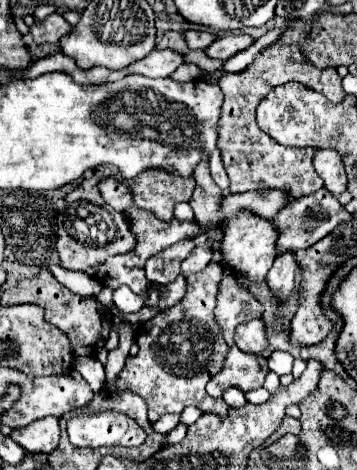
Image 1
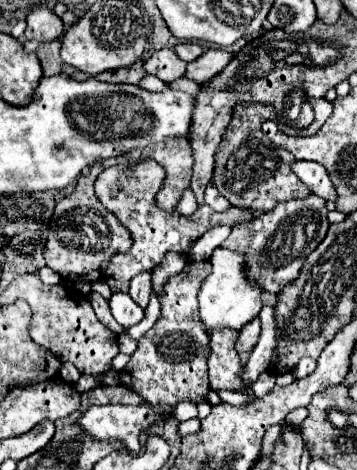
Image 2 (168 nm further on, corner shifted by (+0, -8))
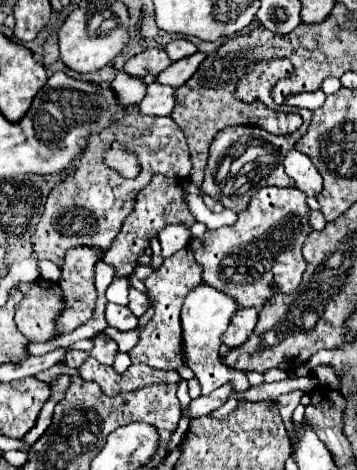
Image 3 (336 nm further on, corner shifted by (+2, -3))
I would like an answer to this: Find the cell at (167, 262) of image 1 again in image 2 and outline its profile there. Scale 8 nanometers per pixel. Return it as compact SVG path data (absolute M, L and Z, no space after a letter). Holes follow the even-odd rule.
M154 268L148 270L148 272L140 272L140 276L134 276L132 282L130 282L130 296L142 308L148 306L148 300L150 300L150 294L152 294L152 274L154 274Z

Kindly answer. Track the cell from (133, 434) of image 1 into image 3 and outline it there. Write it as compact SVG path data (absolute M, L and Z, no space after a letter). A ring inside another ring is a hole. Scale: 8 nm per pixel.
M188 247L166 257L164 265L144 279L146 293L154 305L154 317L140 331L138 343L128 351L132 363L146 363L152 369L174 369L174 367L184 365L182 357L180 357L180 351L182 351L180 309L182 309L186 295L196 285L200 285L200 279L202 279L202 267L198 267L198 263L196 263L196 259Z

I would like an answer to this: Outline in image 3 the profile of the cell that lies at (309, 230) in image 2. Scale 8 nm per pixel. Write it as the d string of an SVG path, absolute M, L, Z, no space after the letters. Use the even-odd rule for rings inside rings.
M262 187L250 197L248 209L238 215L236 225L206 231L202 237L190 241L190 249L194 251L194 257L202 267L202 283L210 287L218 287L218 291L230 295L238 303L238 307L262 309L264 303L276 291L282 291L284 295L294 295L294 291L298 289L302 281L302 273L306 271L306 259L302 257L300 247L308 233L310 233L310 225L308 225L306 195L294 187L288 189Z

